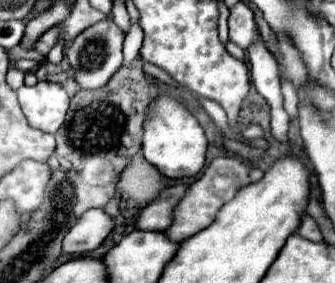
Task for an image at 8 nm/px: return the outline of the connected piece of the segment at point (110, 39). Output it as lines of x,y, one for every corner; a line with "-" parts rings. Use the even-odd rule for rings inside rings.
104,19
82,31
78,37
74,37
68,45
66,57
72,65
72,73
80,87
84,89
98,89
120,69
122,65
122,43
124,43
124,31
112,21

